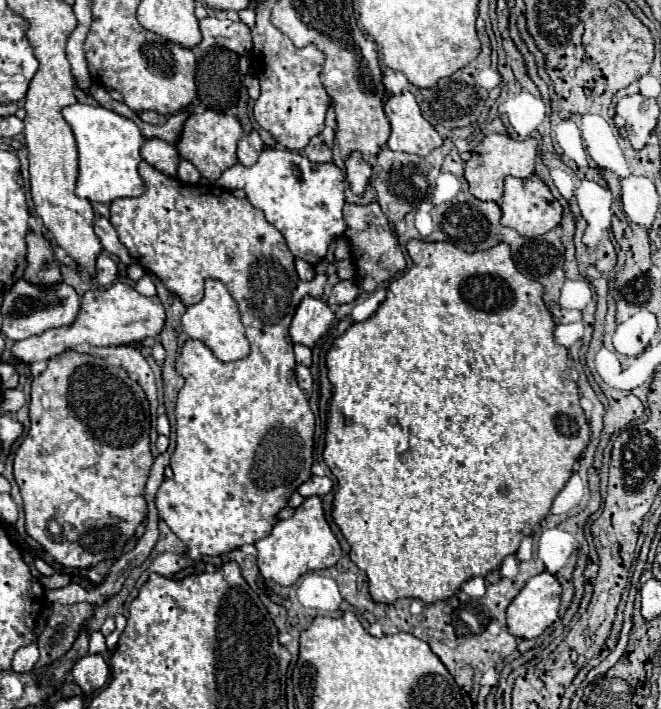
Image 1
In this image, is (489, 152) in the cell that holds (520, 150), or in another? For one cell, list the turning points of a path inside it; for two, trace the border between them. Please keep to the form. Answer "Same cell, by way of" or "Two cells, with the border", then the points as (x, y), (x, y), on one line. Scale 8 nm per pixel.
Same cell, by way of (505, 156)

